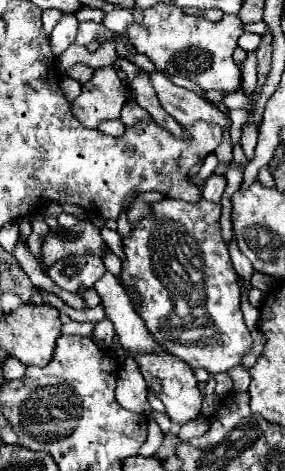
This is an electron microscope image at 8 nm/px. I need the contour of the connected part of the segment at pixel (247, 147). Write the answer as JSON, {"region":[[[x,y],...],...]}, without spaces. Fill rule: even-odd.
{"region":[[[244,129],[242,133],[242,151],[246,155],[246,159],[252,159],[254,157],[254,145],[256,145],[256,139],[258,139],[258,133],[254,129]]]}

